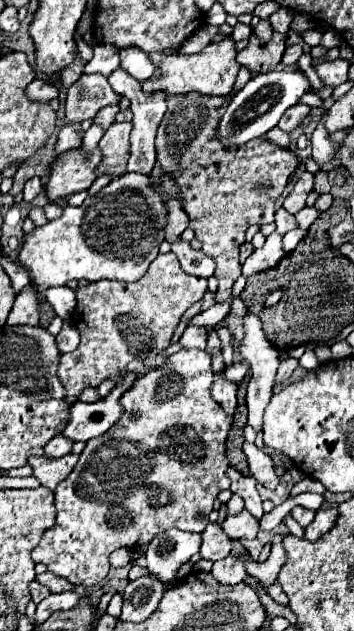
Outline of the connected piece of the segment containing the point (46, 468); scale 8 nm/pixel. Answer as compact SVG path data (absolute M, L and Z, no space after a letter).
M66 454L62 458L46 458L46 456L32 456L28 458L28 466L32 468L32 476L48 490L54 490L58 482L62 482L72 468L76 466L78 456Z

